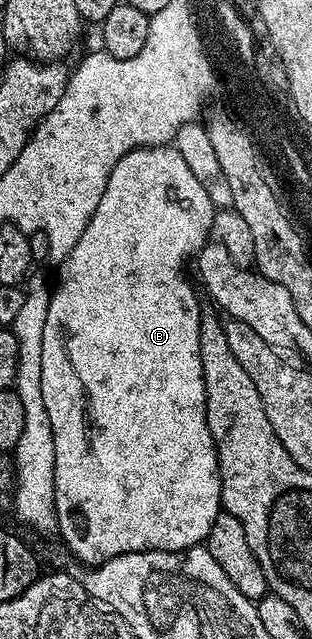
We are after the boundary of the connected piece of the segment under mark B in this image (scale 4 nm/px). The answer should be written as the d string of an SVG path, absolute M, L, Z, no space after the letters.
M148 145L131 149L113 167L105 183L105 191L85 231L81 231L81 239L77 239L77 247L73 247L73 251L62 258L59 278L54 278L49 315L45 315L45 336L41 338L41 399L45 399L45 411L53 427L53 487L59 520L58 536L63 537L68 551L76 557L72 558L84 566L100 565L117 555L142 553L144 549L164 549L178 553L194 545L203 545L213 527L213 519L217 519L221 512L223 500L219 482L219 456L207 426L205 379L199 354L201 301L195 298L195 289L183 274L187 260L190 257L192 260L208 244L216 212L214 203L209 199L209 191L197 183L197 175L189 171L185 159L181 159L174 147Z

